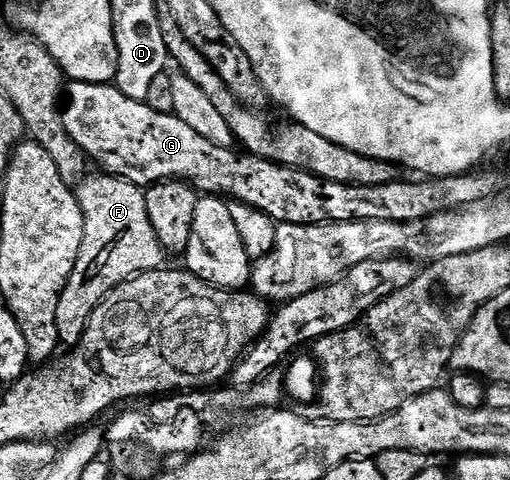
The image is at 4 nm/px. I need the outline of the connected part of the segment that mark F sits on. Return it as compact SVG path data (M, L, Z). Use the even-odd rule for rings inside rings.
M99 172L99 175L88 176L77 187L79 207L83 213L83 239L81 252L77 256L77 264L73 264L73 272L61 292L61 300L57 300L57 336L64 347L74 348L83 338L83 329L93 316L97 304L113 288L122 282L134 278L136 274L144 274L150 270L164 269L165 251L157 240L157 232L153 232L153 224L149 224L149 212L145 209L145 196L140 187L134 186L124 178L116 178L114 174Z

